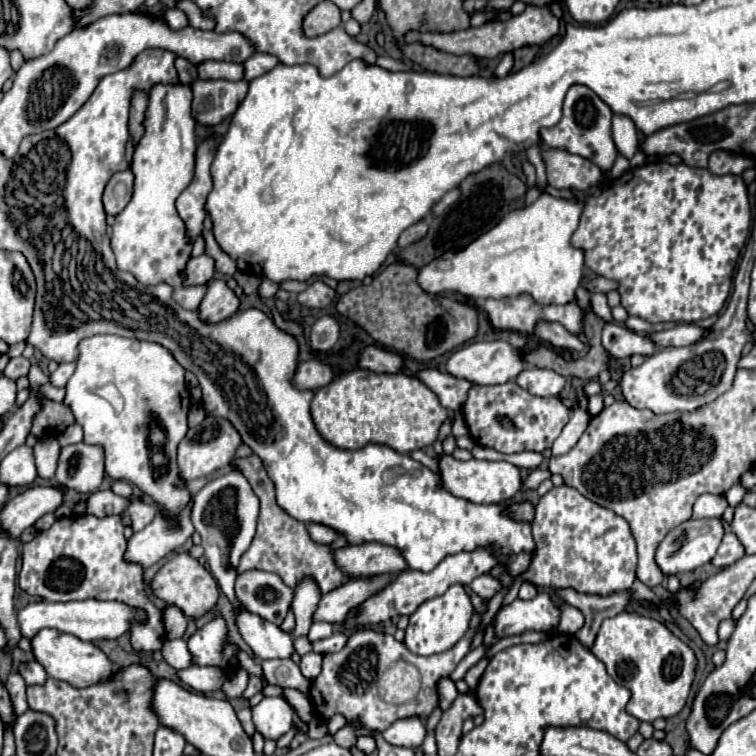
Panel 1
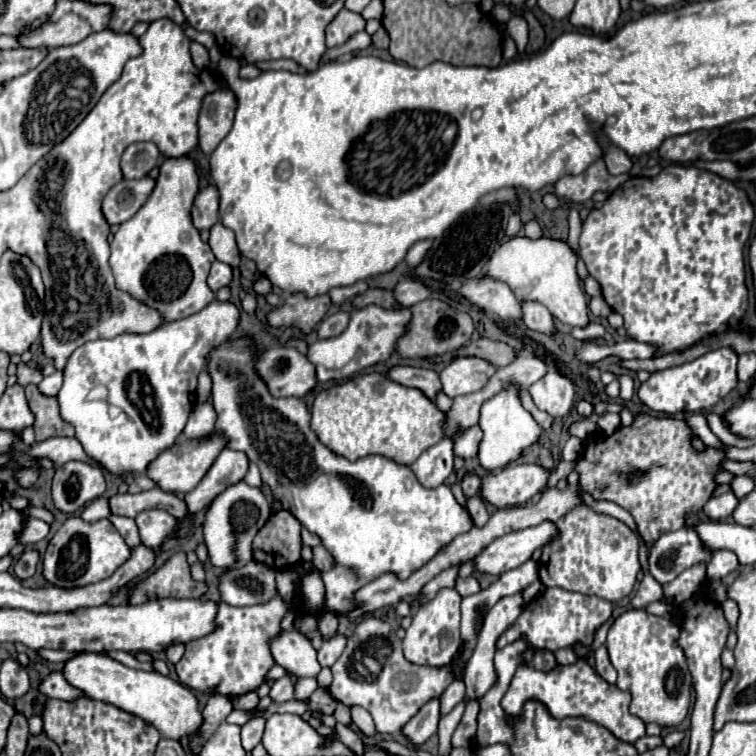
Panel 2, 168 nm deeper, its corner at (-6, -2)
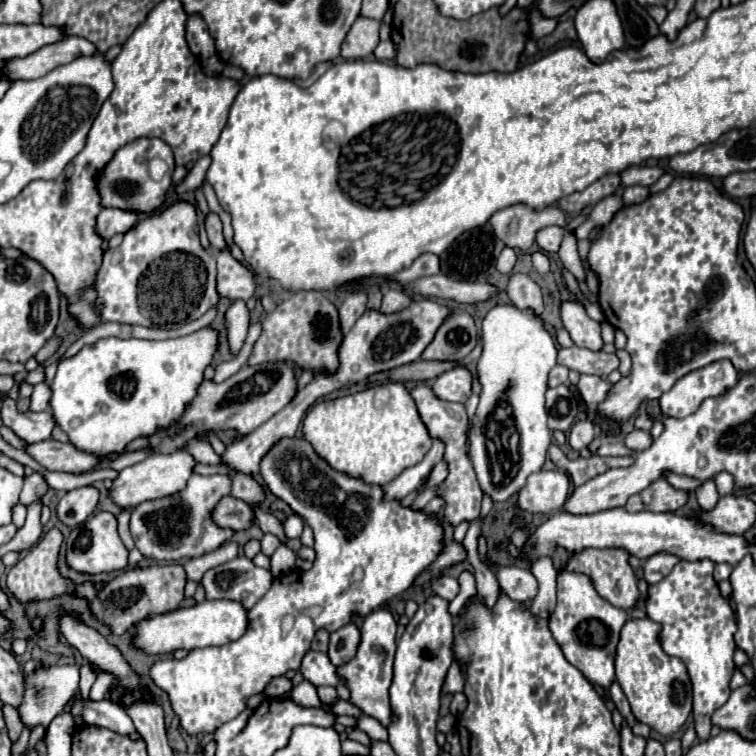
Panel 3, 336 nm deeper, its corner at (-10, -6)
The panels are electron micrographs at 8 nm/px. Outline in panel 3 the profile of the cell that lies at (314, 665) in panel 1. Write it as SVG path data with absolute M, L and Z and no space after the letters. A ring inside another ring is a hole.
M348 623L342 629L330 633L328 657L336 667L346 665L356 655L358 645L360 645L360 629L354 623Z

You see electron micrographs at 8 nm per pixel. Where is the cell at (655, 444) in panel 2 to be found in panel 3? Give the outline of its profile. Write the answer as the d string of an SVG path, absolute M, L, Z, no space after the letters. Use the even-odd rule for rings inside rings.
M660 479L660 483L652 483L652 487L646 487L638 495L632 495L632 499L626 503L626 511L676 511L686 503L686 499L686 491L678 491L670 487L666 479Z

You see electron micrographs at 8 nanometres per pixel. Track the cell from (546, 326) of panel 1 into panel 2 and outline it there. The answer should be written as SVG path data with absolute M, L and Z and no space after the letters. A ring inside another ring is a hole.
M522 303L522 309L524 309L524 325L528 329L544 333L546 337L552 337L556 333L554 317L544 305L540 305L540 303Z

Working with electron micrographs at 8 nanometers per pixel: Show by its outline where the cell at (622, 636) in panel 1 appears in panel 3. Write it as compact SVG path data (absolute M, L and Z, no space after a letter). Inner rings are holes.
M628 619L620 633L616 669L618 683L630 701L634 717L662 735L672 735L686 723L688 715L692 713L690 677L678 657L670 657L662 651L656 639L658 631L660 627L656 627L656 623L650 619Z

